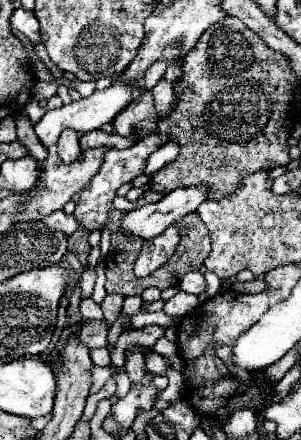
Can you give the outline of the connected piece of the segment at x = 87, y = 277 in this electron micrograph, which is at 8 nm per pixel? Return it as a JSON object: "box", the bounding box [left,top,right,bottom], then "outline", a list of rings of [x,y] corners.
{"box":[81,263,95,297],"outline":[[[87,263],[87,267],[85,267],[85,271],[83,271],[83,275],[81,275],[81,291],[83,291],[83,295],[81,297],[91,297],[91,293],[93,293],[93,287],[95,287],[95,267],[91,267],[89,263]]]}

